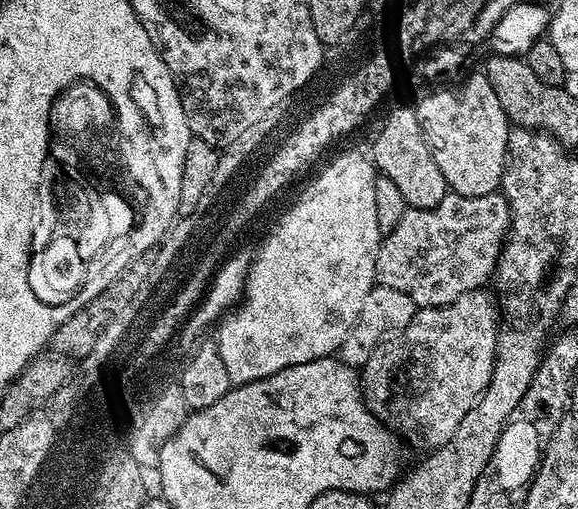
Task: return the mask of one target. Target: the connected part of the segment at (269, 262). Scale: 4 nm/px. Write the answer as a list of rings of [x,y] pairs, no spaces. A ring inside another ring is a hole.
[[[343,153],[323,169],[311,190],[284,215],[279,226],[268,235],[254,254],[243,296],[217,325],[217,344],[221,360],[229,371],[232,386],[265,379],[285,367],[330,357],[341,347],[349,327],[365,303],[365,295],[376,285],[375,260],[381,234],[377,227],[377,206],[373,200],[373,183],[377,170],[370,156]]]

